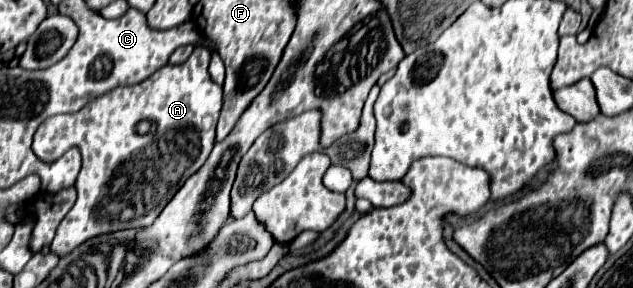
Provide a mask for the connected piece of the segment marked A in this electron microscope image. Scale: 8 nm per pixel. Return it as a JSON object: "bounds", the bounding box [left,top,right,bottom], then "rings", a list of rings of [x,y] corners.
{"bounds":[33,47,223,257],"rings":[[[195,47],[191,57],[181,65],[165,65],[139,85],[117,87],[111,93],[97,97],[77,113],[49,117],[39,125],[33,151],[45,162],[53,162],[68,149],[79,147],[83,165],[77,177],[77,201],[73,209],[63,217],[57,235],[51,243],[51,251],[57,257],[69,255],[85,241],[129,227],[149,227],[181,185],[205,163],[215,145],[215,125],[221,111],[223,87],[217,85],[207,67],[211,53],[205,47]]]}

